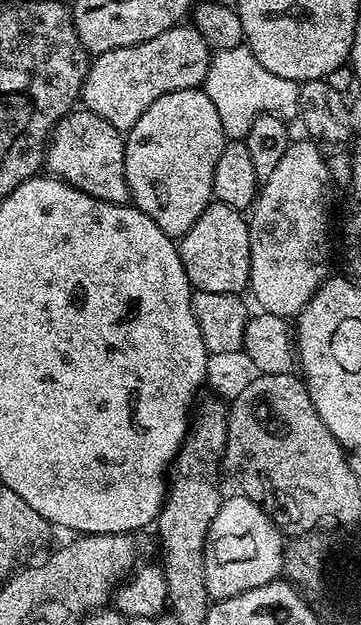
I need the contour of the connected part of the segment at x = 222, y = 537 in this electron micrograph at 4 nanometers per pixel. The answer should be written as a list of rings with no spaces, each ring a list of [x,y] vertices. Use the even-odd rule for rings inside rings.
[[[235,496],[221,504],[204,544],[206,587],[203,592],[218,601],[277,580],[284,568],[286,541],[281,530],[250,498]]]

